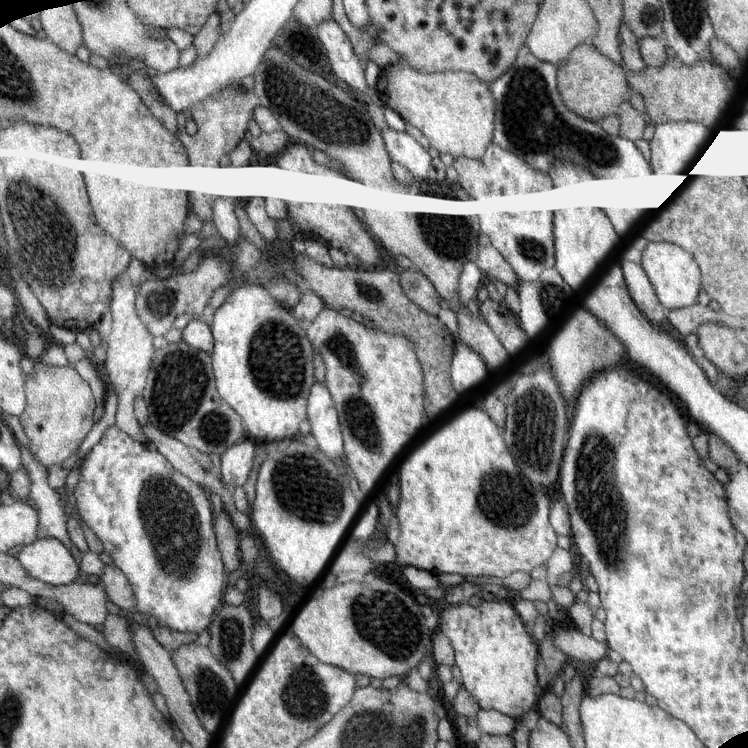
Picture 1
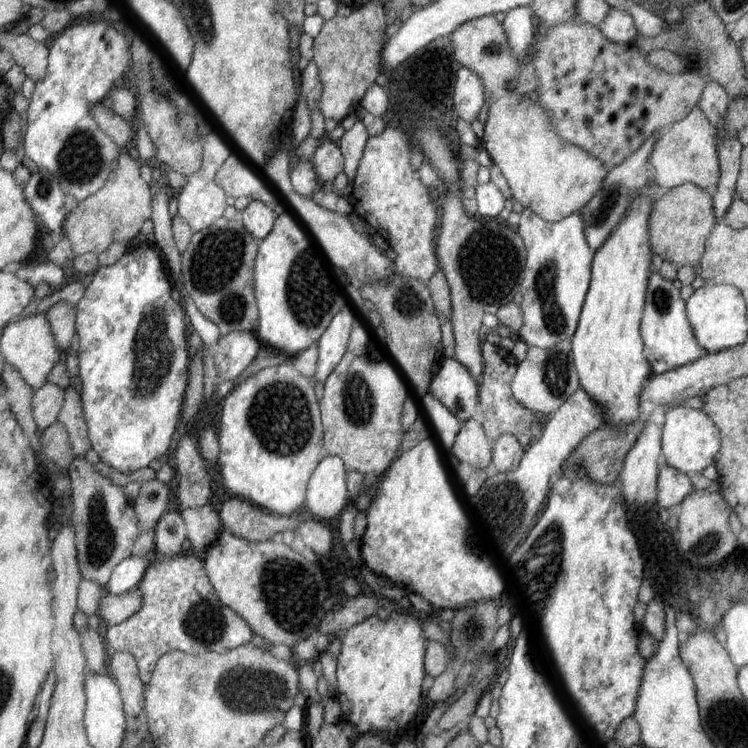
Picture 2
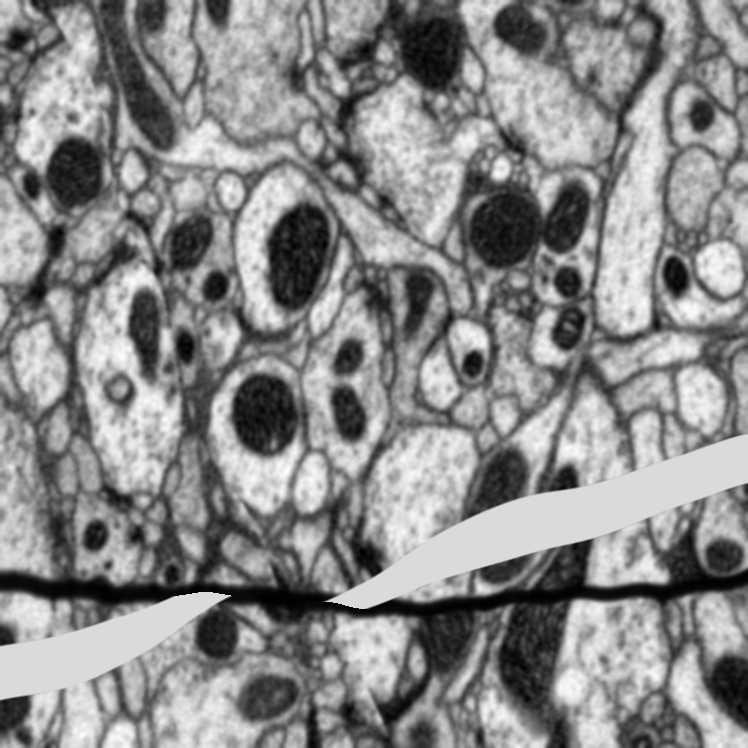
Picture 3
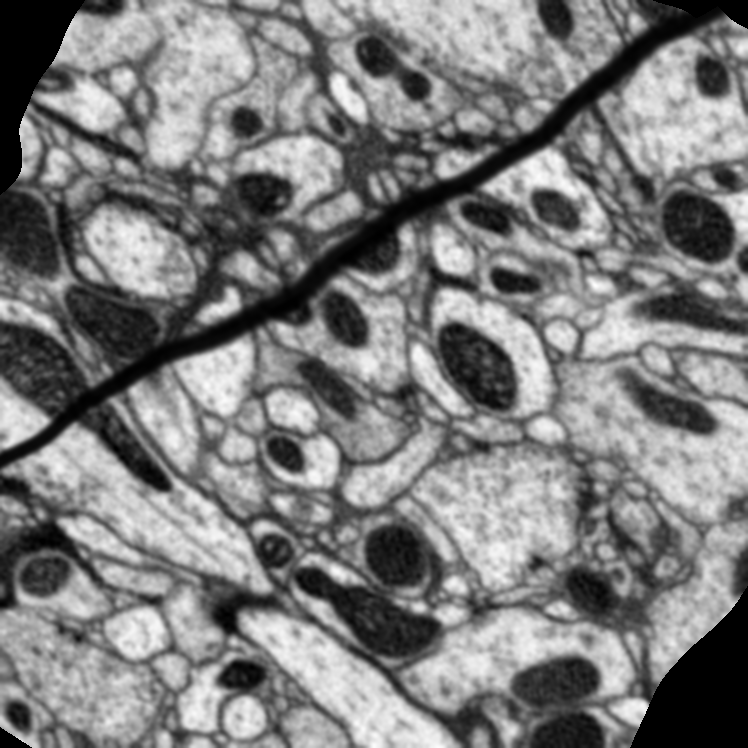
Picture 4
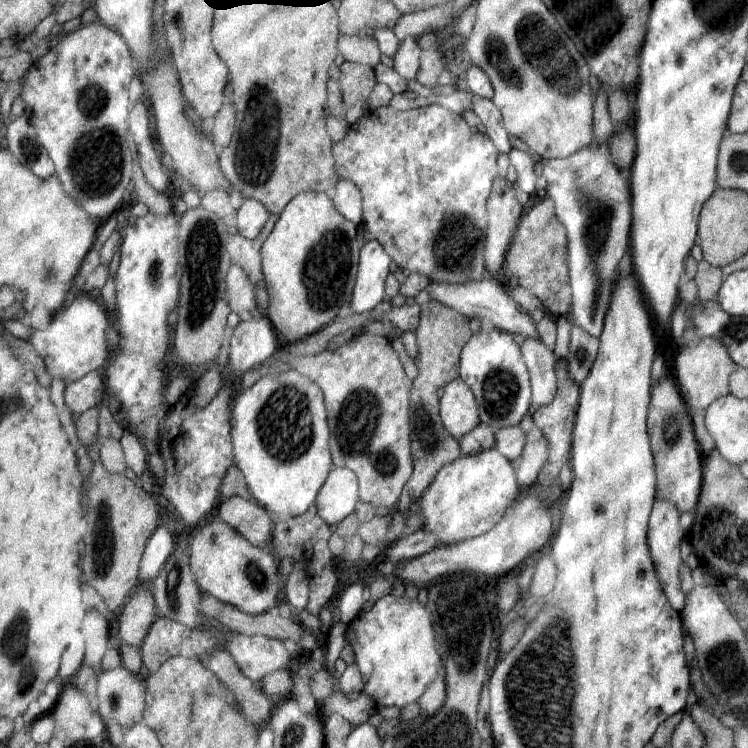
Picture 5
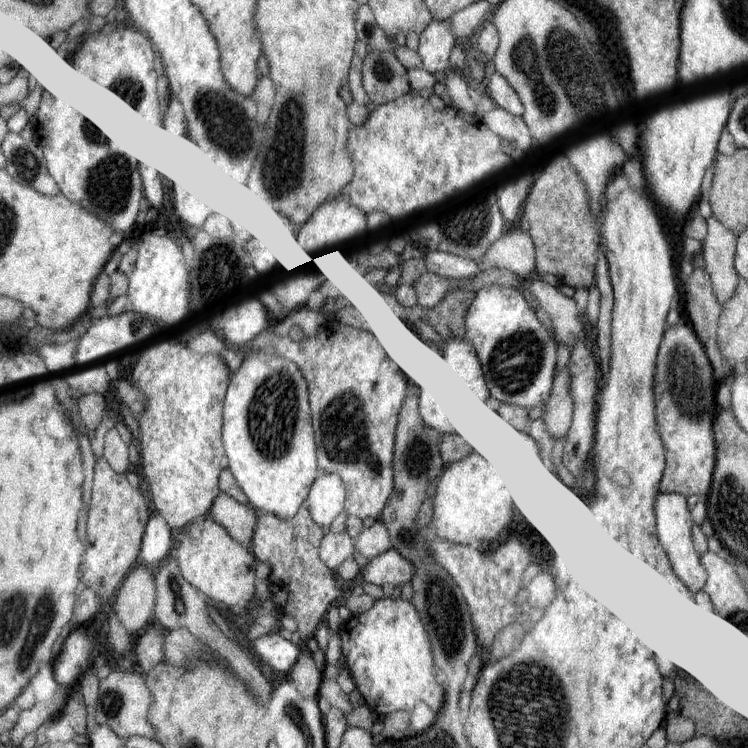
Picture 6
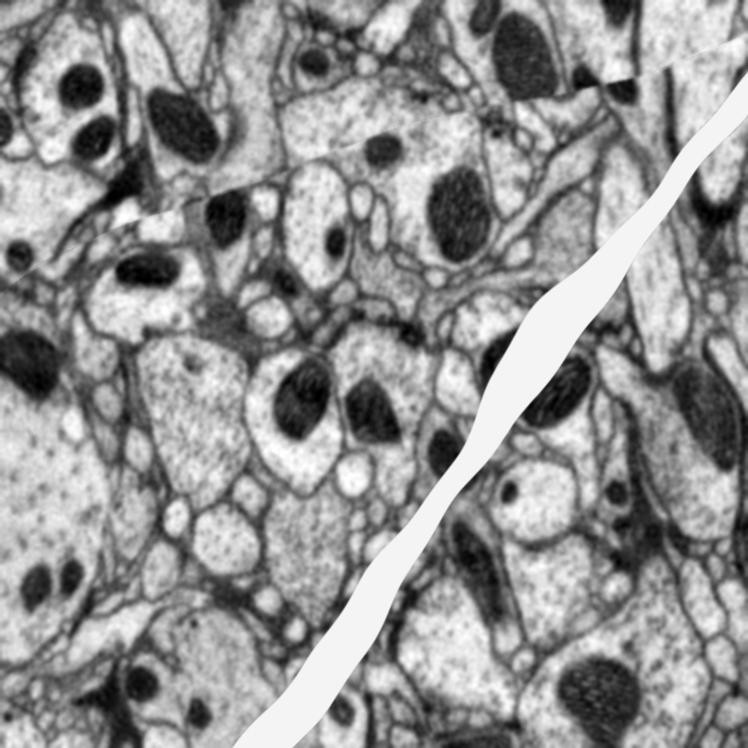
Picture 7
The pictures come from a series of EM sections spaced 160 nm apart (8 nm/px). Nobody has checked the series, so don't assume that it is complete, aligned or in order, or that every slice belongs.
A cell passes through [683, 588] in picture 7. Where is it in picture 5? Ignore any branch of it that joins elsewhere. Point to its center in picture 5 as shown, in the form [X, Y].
[663, 535]

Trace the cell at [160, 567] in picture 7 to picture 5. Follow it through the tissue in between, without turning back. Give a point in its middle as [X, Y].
[137, 615]

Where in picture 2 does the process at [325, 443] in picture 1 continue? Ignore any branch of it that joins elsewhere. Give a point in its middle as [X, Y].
[330, 347]

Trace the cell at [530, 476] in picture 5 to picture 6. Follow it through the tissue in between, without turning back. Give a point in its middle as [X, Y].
[557, 415]

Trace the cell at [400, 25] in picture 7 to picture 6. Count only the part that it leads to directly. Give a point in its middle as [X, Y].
[434, 46]

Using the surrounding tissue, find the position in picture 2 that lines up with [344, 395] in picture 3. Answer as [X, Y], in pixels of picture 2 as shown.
[369, 406]

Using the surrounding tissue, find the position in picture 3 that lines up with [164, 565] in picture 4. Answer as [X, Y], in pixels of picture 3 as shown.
[638, 413]

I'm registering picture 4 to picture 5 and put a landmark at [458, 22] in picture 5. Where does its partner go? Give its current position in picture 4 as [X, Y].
[626, 627]

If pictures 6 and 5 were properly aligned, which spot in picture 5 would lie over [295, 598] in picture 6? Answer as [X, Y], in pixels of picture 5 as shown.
[306, 596]

